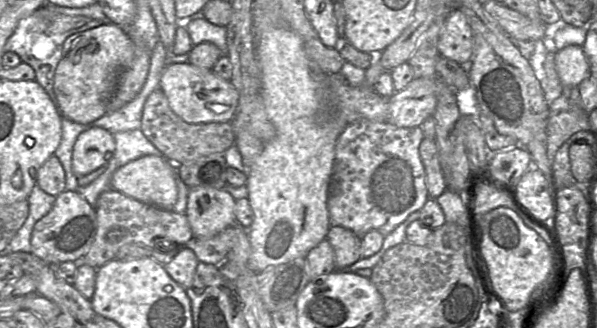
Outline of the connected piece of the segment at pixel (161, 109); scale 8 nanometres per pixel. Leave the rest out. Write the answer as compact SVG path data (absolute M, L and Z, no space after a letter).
M160 89L152 92L145 102L141 130L161 155L175 165L190 163L215 153L223 154L235 143L235 135L230 122L186 123L172 111Z

